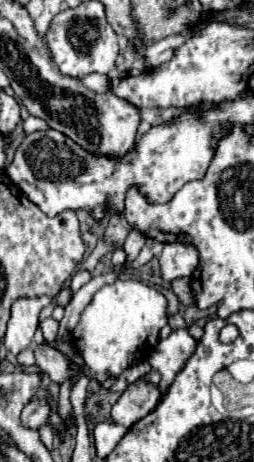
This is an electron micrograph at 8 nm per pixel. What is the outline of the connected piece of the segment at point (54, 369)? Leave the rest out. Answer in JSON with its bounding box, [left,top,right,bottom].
[33,340,79,384]

